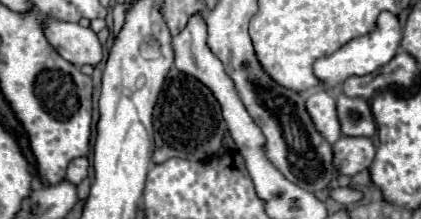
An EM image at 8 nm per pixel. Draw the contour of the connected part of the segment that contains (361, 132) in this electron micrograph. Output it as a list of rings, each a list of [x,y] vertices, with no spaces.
[[[339,95],[337,113],[339,113],[343,135],[373,137],[377,133],[371,107],[365,99],[351,99],[347,95]]]

